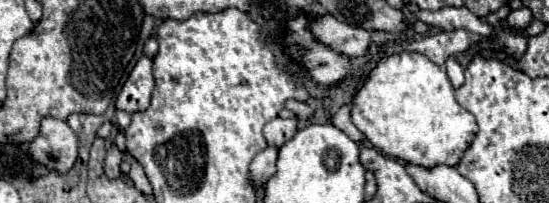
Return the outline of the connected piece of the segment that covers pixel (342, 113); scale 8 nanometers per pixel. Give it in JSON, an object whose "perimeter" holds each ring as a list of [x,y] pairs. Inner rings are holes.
{"perimeter":[[[344,105],[340,107],[340,111],[332,117],[332,125],[342,129],[350,139],[354,141],[364,141],[364,135],[354,127],[354,123],[350,121],[350,105]]]}

